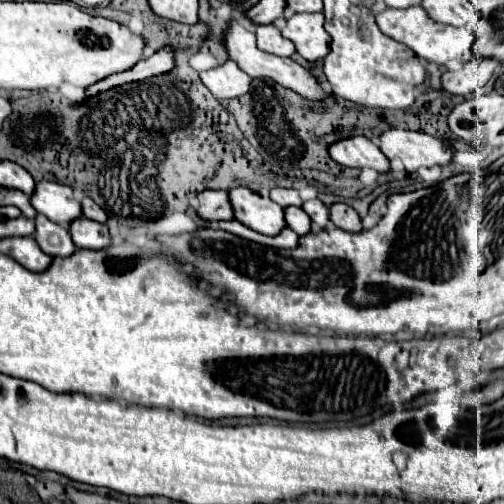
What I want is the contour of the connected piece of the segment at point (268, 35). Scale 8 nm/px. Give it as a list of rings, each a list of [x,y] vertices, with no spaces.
[[[257,25],[257,47],[261,51],[279,55],[279,57],[291,57],[295,53],[295,45],[281,35],[281,31],[275,25]]]

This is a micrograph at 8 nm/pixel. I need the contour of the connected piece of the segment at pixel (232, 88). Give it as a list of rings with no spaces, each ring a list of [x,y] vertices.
[[[227,61],[217,69],[203,71],[201,81],[217,99],[241,97],[249,91],[251,85],[251,77],[245,71],[241,71],[235,61]]]

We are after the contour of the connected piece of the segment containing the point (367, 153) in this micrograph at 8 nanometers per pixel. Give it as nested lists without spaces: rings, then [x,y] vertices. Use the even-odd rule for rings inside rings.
[[[361,135],[333,143],[329,147],[329,155],[339,165],[345,165],[345,167],[357,167],[357,169],[371,167],[379,173],[389,171],[389,159],[381,153],[377,145],[373,145],[373,141]]]

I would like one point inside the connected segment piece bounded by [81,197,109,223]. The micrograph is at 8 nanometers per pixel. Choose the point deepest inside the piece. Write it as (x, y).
(91, 210)

